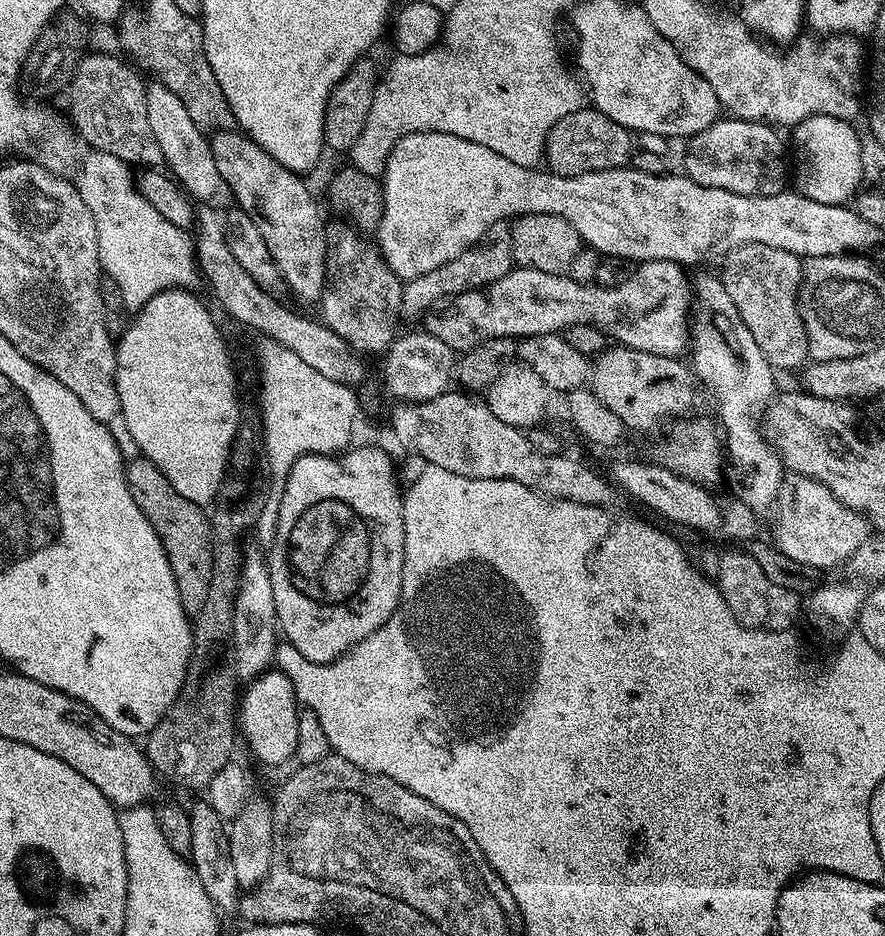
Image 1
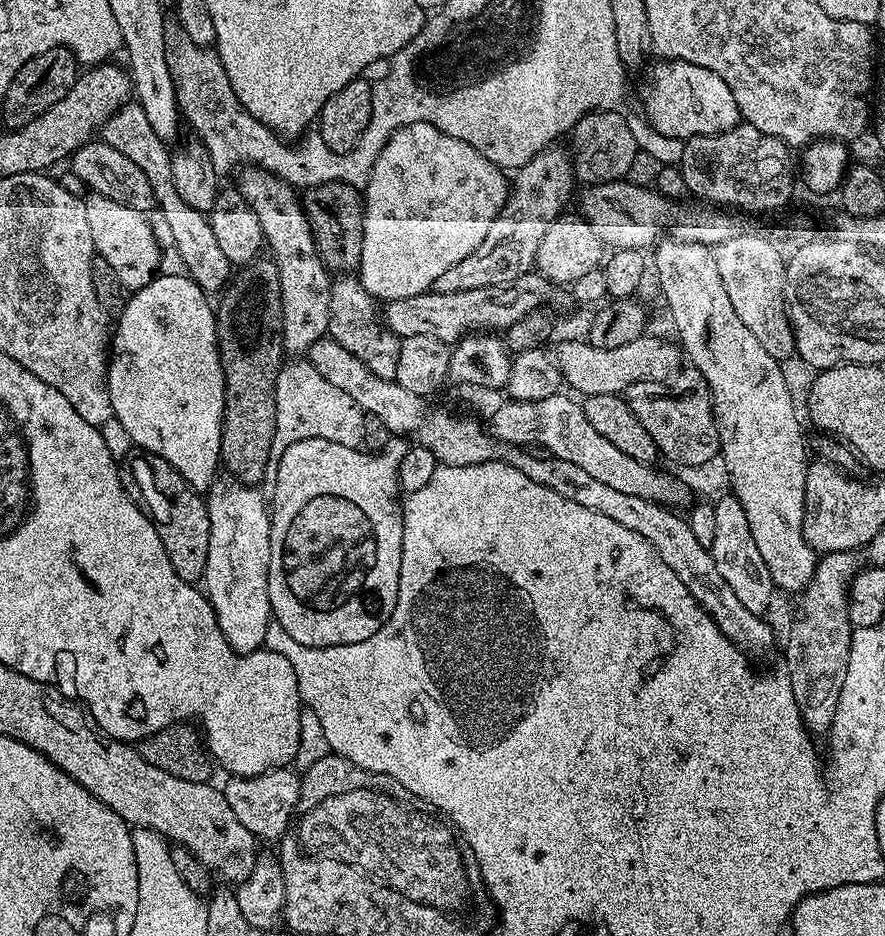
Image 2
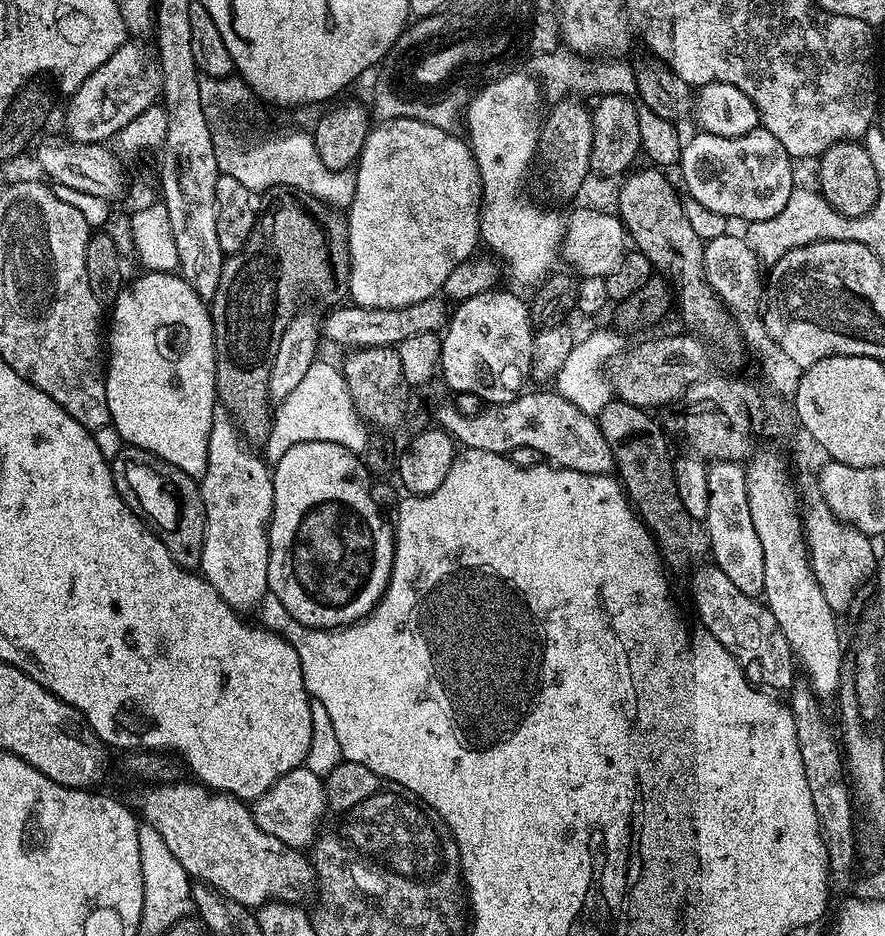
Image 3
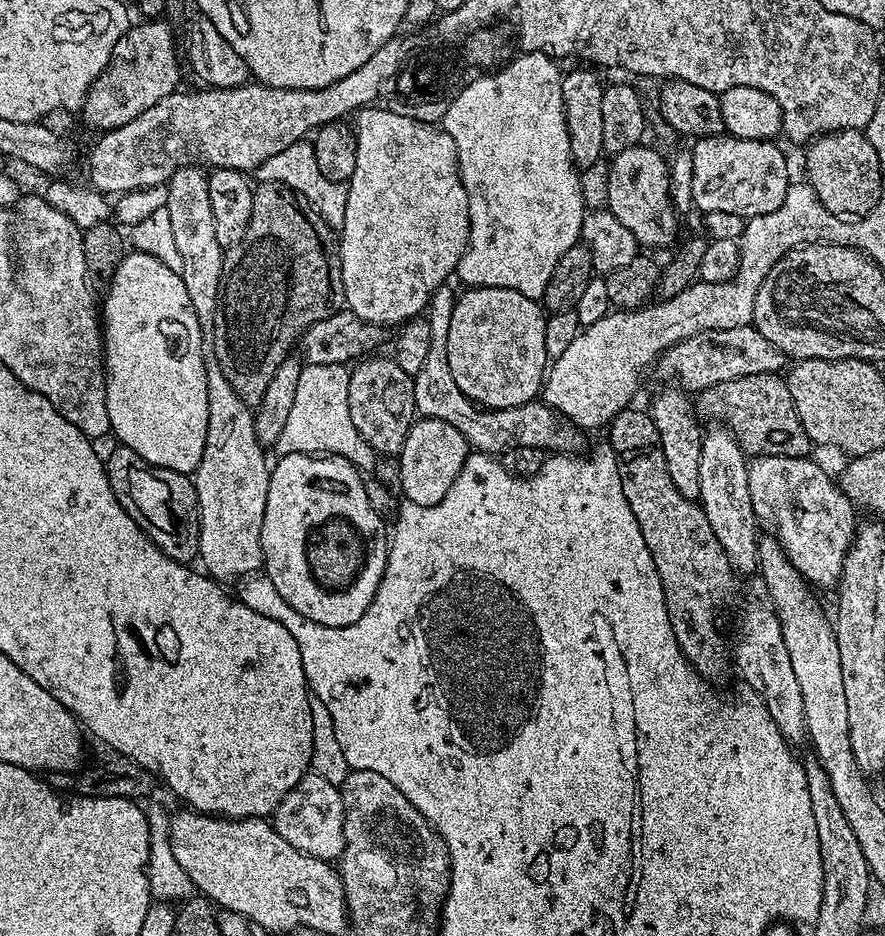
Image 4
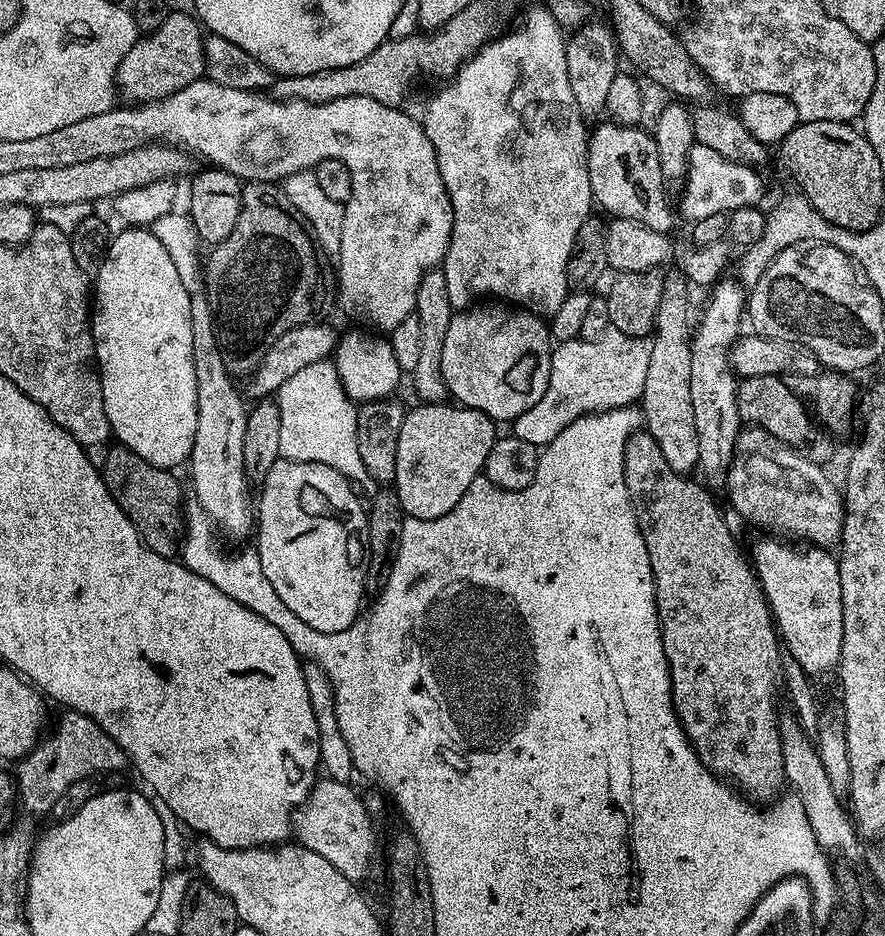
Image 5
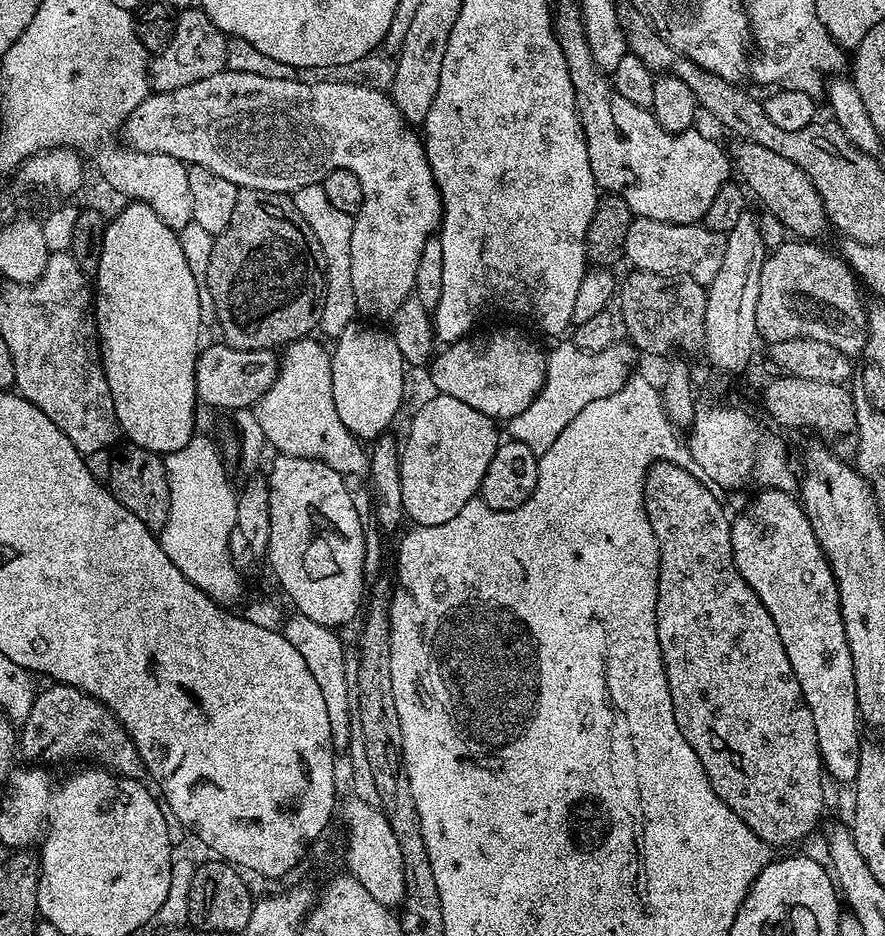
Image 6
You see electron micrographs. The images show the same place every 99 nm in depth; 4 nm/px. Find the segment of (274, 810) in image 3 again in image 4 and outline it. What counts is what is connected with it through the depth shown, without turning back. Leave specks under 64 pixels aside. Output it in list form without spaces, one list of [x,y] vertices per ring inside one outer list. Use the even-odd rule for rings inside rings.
[[[307,772],[298,782],[298,786],[287,792],[276,811],[272,813],[270,823],[272,829],[282,834],[282,838],[286,838],[290,846],[294,846],[294,850],[302,850],[306,854],[317,856],[319,860],[329,862],[339,861],[344,853],[344,803],[340,797],[340,789],[337,785],[326,782],[326,778],[322,778],[317,772]]]

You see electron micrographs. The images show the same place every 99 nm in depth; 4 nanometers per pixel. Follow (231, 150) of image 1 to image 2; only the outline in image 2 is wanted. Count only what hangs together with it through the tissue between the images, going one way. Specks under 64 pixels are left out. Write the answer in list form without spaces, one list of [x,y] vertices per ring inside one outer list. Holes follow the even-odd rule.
[[[255,166],[239,169],[238,187],[242,198],[246,198],[248,208],[254,210],[262,226],[262,234],[270,258],[278,270],[280,287],[280,334],[285,353],[307,353],[308,348],[318,340],[328,336],[330,322],[330,294],[333,277],[328,276],[329,265],[316,247],[316,235],[304,211],[301,197],[293,185],[278,179],[272,172]]]

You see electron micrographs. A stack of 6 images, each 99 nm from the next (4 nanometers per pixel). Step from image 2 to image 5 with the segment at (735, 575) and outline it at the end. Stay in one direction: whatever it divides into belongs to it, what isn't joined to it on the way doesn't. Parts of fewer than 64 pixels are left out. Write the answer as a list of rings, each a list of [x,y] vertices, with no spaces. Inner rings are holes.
[[[728,279],[716,281],[700,325],[697,323],[692,333],[690,391],[701,451],[698,468],[700,472],[704,471],[703,479],[709,485],[725,483],[742,431],[740,403],[736,400],[738,377],[732,371],[732,347],[742,335],[740,323],[743,325],[746,320],[746,289],[739,279]]]

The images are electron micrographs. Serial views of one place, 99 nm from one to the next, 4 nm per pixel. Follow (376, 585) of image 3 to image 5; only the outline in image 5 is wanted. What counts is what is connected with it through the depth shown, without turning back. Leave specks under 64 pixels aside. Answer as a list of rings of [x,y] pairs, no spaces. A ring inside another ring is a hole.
[[[278,459],[270,466],[270,474],[266,474],[260,496],[258,492],[258,531],[254,547],[260,555],[262,570],[266,570],[266,578],[270,578],[270,586],[274,586],[278,598],[314,630],[346,630],[362,612],[360,603],[366,598],[365,565],[369,559],[362,534],[368,530],[368,512],[364,504],[360,505],[355,490],[347,477],[330,466]]]

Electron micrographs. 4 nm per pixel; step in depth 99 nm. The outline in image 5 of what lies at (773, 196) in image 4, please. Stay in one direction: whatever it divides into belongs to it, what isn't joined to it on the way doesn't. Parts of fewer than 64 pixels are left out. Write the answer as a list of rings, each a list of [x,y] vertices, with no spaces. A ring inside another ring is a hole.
[[[695,143],[689,156],[689,166],[682,188],[682,212],[690,222],[712,214],[730,213],[738,208],[757,205],[762,196],[761,173],[746,164],[730,162],[710,148]]]

